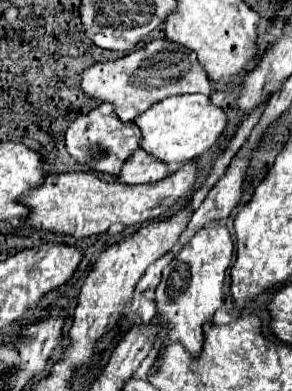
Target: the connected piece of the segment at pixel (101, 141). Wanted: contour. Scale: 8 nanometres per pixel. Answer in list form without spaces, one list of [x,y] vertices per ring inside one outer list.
[[[109,103],[95,107],[87,115],[79,115],[65,133],[67,151],[75,161],[87,165],[93,171],[109,173],[109,175],[119,173],[125,159],[135,149],[139,149],[139,141],[141,141],[139,127],[135,123],[121,123],[113,111],[113,105],[109,105]]]

